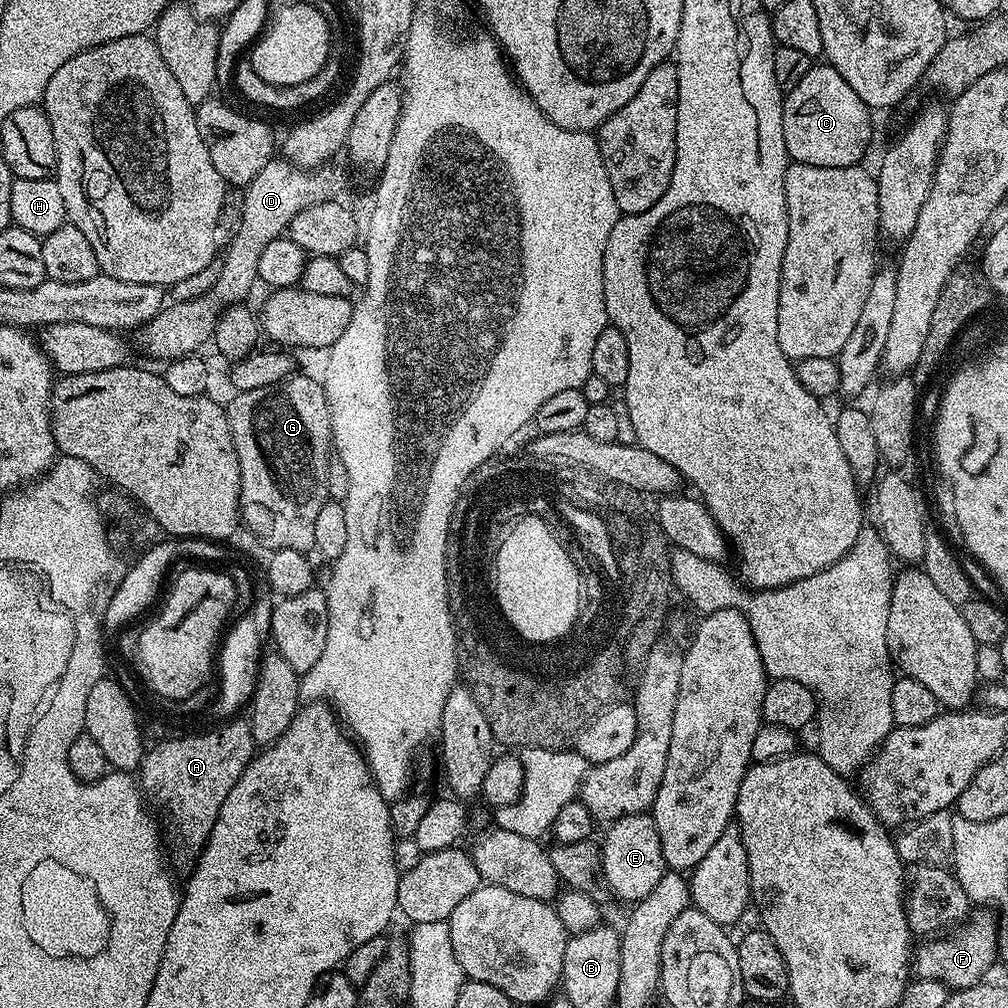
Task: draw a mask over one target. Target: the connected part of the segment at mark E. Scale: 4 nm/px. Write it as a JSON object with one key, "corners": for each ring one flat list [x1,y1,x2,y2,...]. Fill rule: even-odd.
{"corners":[[635,812,611,821,607,828,608,833,600,844,603,883,620,900,635,902,646,898,646,894,658,886,658,878,662,878,666,871,662,842,658,838,654,818,648,812]]}

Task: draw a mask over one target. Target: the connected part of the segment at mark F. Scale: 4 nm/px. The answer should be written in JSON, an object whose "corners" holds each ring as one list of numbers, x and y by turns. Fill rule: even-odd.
{"corners":[[973,911,968,919,957,924,947,934,917,943,910,965,911,971,922,980,936,980,949,990,969,988,981,983,996,960,1000,936,996,933,996,920,988,912]]}

